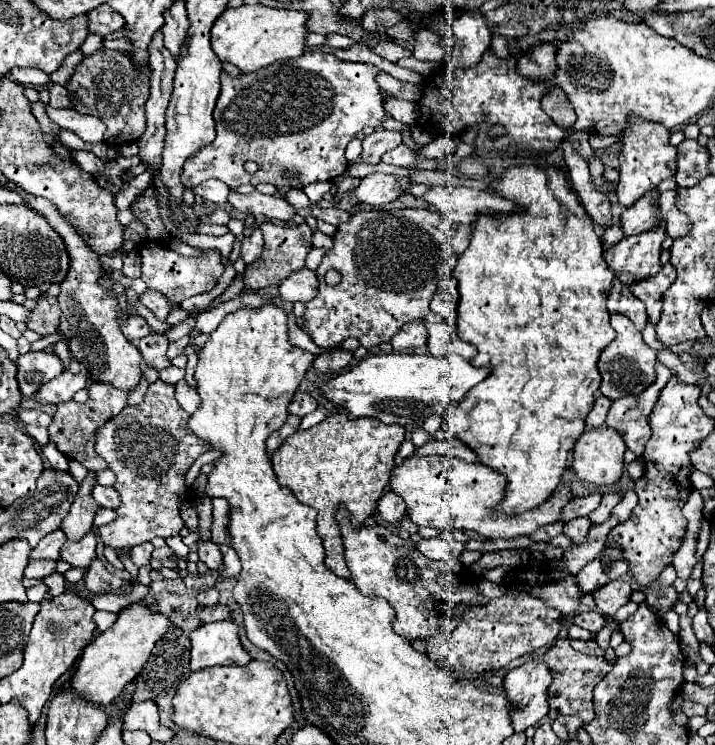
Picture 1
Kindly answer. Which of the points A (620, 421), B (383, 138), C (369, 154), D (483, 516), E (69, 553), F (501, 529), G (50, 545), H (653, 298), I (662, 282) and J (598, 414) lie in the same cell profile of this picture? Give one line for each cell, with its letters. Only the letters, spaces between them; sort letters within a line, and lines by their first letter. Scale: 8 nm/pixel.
A
B C
D F
E
G
H I
J

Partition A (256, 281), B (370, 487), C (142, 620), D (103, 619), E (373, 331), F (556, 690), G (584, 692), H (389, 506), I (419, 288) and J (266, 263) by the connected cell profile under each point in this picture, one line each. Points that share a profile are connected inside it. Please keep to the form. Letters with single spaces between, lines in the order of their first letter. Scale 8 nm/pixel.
A J
B
C
D
E I
F G
H

